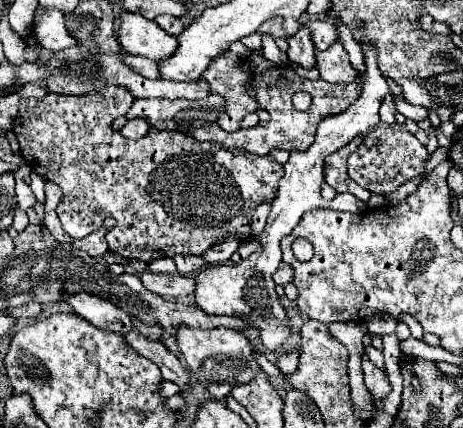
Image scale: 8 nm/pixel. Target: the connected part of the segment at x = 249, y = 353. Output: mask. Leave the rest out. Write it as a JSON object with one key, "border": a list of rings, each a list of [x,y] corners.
{"border":[[[183,325],[177,329],[177,343],[191,371],[201,369],[201,377],[197,379],[215,399],[227,397],[233,387],[253,381],[253,377],[261,371],[261,367],[253,359],[253,353],[257,353],[257,349],[243,333],[237,333],[233,329],[219,327],[219,329],[205,331],[205,329],[191,329],[191,327],[185,329]]]}

